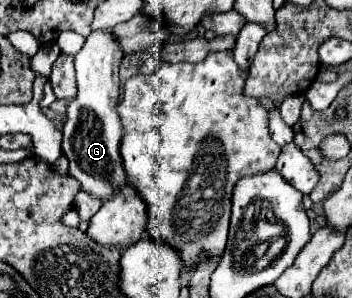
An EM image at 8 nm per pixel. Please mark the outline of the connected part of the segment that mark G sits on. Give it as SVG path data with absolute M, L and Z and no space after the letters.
M92 31L82 49L76 53L76 81L78 95L68 105L68 119L64 123L62 151L70 161L70 175L76 177L84 191L100 197L102 201L126 183L126 173L120 161L118 145L122 137L120 117L116 113L118 103L118 65L122 61L122 49L112 31Z

